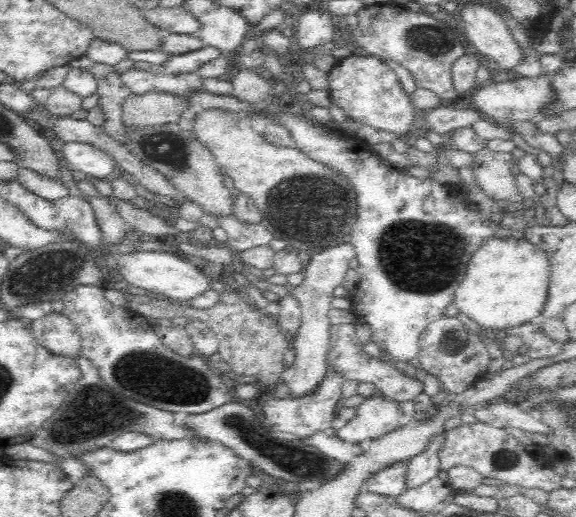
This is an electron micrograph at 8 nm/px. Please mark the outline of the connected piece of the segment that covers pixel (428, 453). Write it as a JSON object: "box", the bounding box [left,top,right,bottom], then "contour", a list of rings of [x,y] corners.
{"box":[404,431,444,491],"contour":[[[444,431],[438,433],[430,441],[430,445],[426,447],[427,449],[424,453],[407,461],[404,480],[404,489],[406,491],[408,489],[418,489],[418,487],[422,487],[430,479],[438,475],[441,470],[439,468],[438,449],[440,449],[439,447],[443,440],[443,433]]]}

